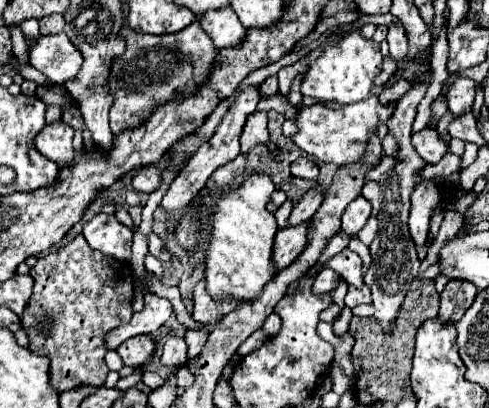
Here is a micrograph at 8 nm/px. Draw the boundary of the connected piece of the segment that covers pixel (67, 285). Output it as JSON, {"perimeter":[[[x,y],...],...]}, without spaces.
{"perimeter":[[[78,235],[68,245],[60,247],[58,251],[52,251],[48,255],[38,257],[36,265],[30,269],[30,275],[34,277],[34,297],[24,309],[20,321],[22,327],[30,339],[30,351],[50,357],[50,375],[54,377],[54,387],[60,391],[74,389],[80,385],[104,385],[104,379],[108,375],[108,367],[104,363],[106,355],[106,335],[116,329],[118,325],[132,319],[132,283],[134,275],[128,263],[114,261],[112,257],[106,257],[104,253],[98,253],[90,249],[86,239]]]}

